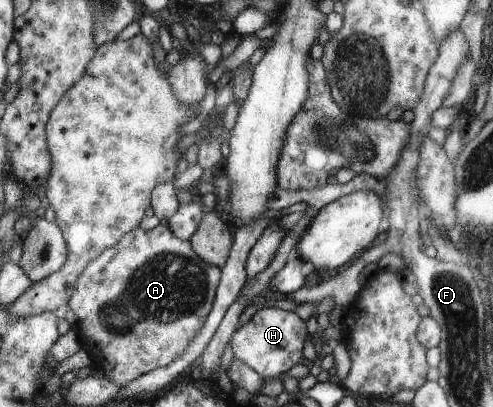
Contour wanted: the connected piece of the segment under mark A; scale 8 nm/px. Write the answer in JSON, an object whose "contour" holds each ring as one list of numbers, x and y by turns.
{"contour":[[159,224,146,232,136,228,119,244,94,258,74,288,69,306,78,318,76,328,85,343,84,349,96,360,96,367,104,371,105,378,118,387,125,387,160,367,167,367,202,332,214,307,222,276,223,268,210,266,202,260,194,252,191,240,176,236,170,226]]}

